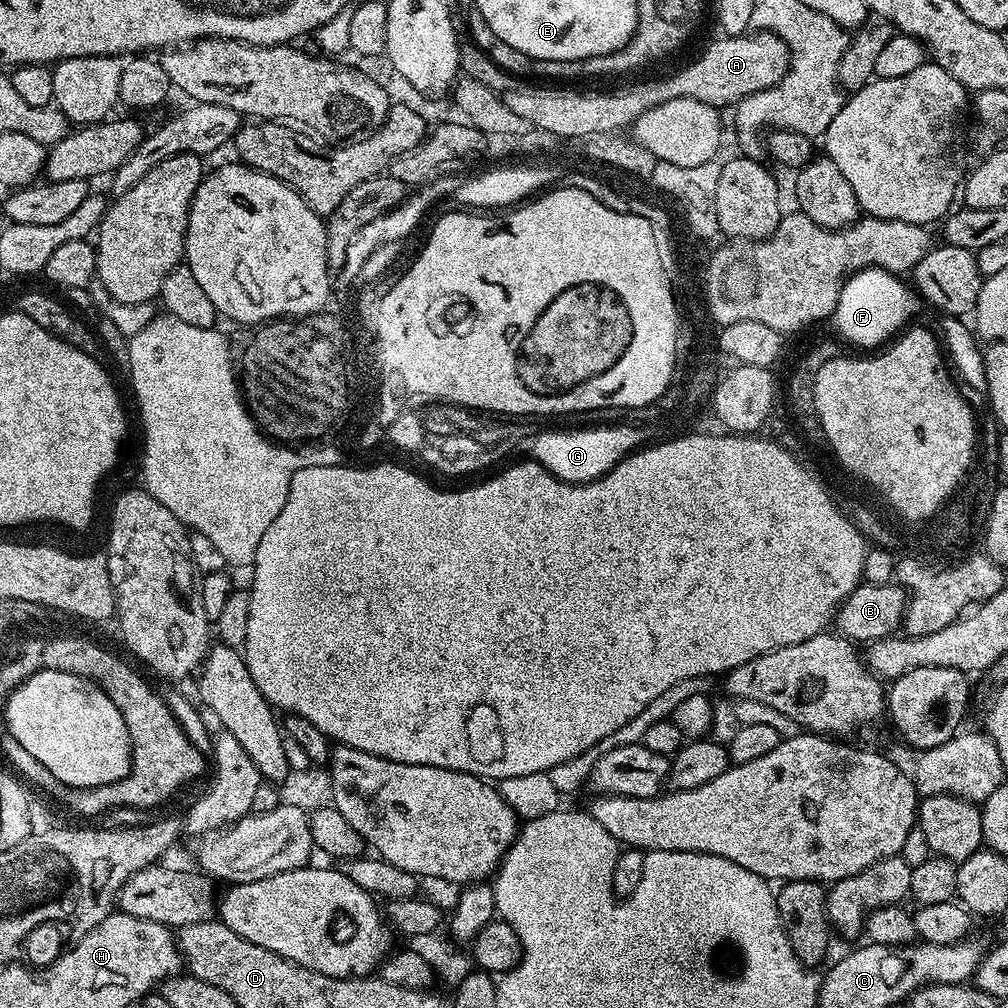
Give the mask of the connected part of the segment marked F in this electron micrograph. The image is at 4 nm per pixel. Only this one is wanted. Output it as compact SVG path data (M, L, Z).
M864 268L849 276L832 315L837 330L852 344L874 350L891 341L922 305L913 287L906 288L895 273L881 268Z

